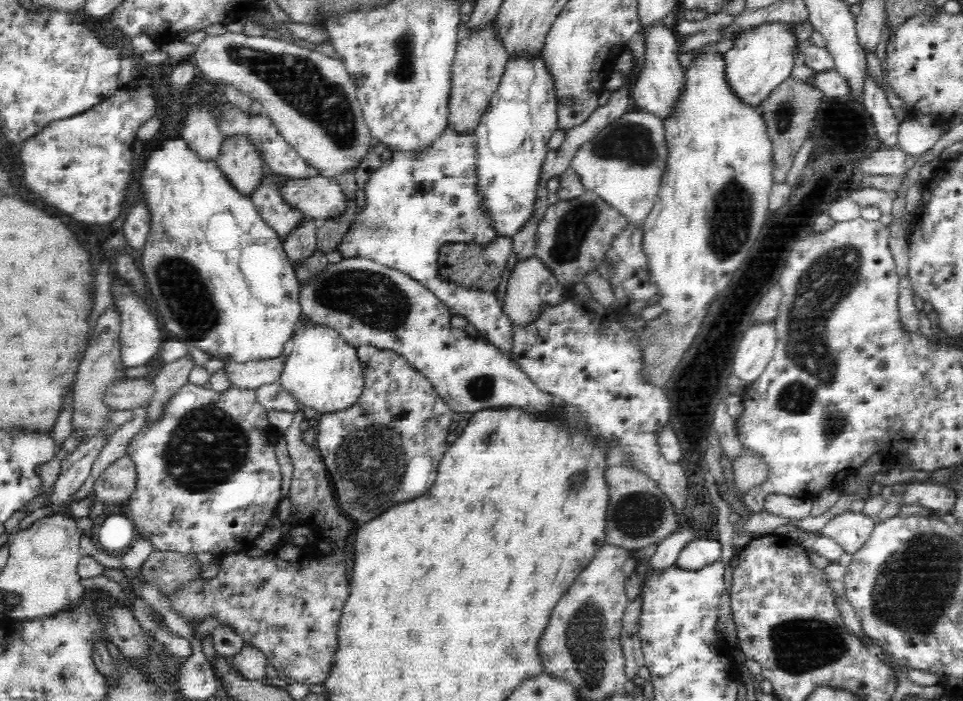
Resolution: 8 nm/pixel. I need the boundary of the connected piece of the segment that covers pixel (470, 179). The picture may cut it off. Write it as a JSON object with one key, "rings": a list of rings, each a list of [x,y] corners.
{"rings":[[[448,125],[428,146],[392,152],[390,160],[381,162],[380,168],[370,174],[363,193],[366,194],[364,206],[357,210],[350,228],[337,242],[336,250],[342,257],[366,258],[385,268],[407,274],[434,293],[452,314],[464,316],[483,339],[509,354],[512,323],[503,306],[500,306],[496,294],[458,286],[442,280],[438,274],[439,252],[446,243],[468,243],[484,248],[500,238],[494,218],[485,206],[485,199],[478,188],[478,153],[474,131],[462,133]]]}

